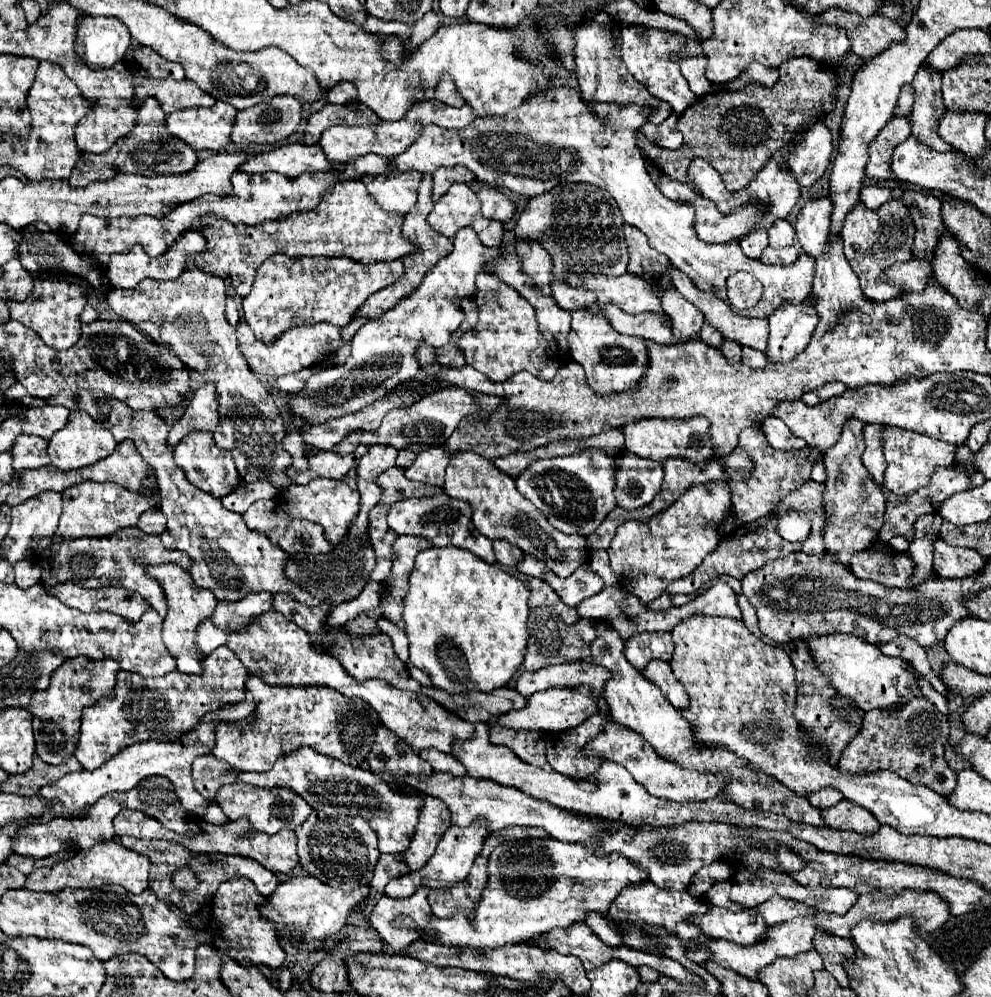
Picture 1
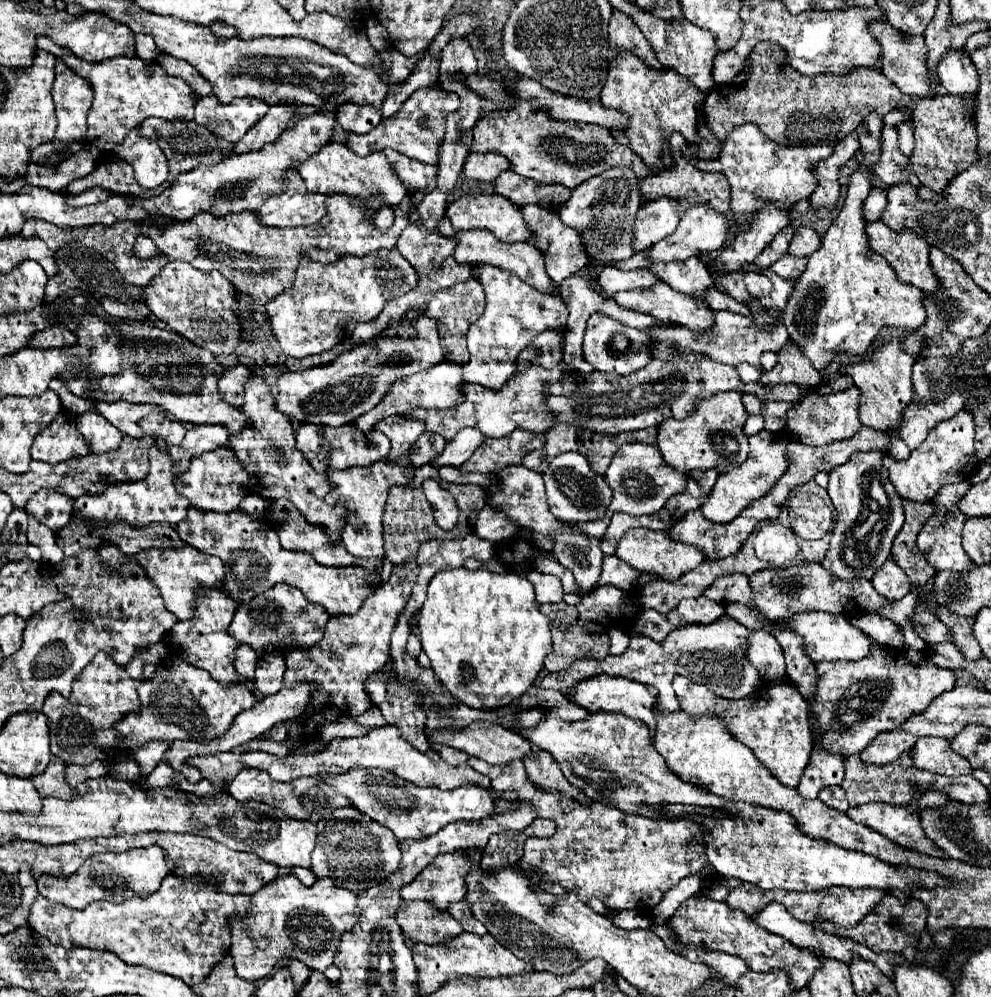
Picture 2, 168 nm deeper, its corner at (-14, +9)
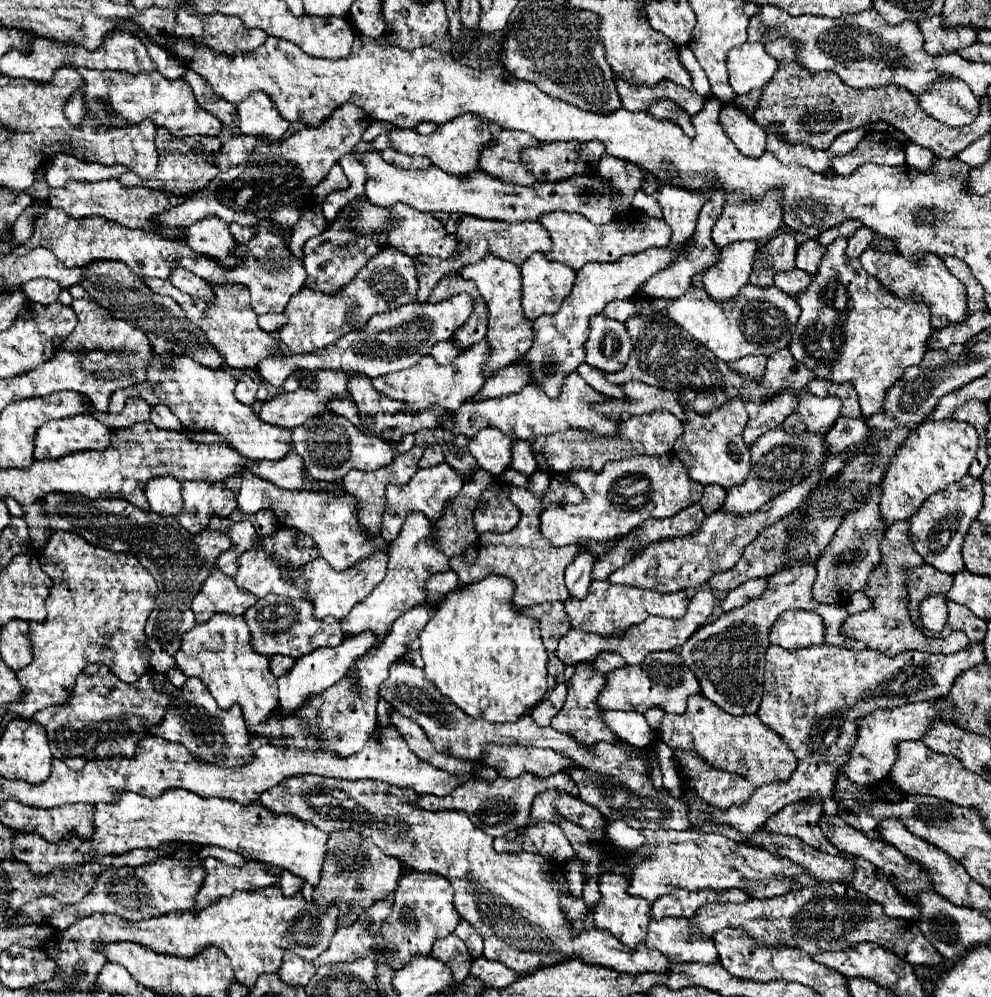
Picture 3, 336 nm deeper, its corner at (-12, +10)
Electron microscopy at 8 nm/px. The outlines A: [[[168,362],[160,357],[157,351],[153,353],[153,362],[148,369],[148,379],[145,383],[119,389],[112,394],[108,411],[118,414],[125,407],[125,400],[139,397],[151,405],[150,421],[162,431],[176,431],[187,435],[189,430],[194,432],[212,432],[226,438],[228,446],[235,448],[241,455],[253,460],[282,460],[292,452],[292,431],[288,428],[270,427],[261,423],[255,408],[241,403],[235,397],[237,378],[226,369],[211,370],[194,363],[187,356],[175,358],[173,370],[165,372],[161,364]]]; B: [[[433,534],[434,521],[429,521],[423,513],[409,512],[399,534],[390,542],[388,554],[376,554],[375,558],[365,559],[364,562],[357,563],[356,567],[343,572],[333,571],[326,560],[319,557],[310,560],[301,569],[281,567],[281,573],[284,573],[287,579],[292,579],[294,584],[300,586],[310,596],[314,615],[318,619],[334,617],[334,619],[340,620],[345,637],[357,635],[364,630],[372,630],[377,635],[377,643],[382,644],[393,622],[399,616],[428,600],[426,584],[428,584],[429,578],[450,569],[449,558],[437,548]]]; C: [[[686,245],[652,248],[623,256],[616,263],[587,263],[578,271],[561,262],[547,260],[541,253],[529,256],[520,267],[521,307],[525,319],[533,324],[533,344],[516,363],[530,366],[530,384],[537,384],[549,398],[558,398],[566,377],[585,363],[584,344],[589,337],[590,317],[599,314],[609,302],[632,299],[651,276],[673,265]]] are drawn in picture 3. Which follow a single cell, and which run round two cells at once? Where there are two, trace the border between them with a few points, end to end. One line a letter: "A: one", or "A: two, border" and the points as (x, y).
A: two, border (151, 406), (163, 404), (188, 430)
B: two, border (387, 554), (386, 572), (382, 579), (340, 621)
C: two, border (577, 271), (570, 292), (564, 298), (558, 310), (553, 313), (540, 315), (532, 321)

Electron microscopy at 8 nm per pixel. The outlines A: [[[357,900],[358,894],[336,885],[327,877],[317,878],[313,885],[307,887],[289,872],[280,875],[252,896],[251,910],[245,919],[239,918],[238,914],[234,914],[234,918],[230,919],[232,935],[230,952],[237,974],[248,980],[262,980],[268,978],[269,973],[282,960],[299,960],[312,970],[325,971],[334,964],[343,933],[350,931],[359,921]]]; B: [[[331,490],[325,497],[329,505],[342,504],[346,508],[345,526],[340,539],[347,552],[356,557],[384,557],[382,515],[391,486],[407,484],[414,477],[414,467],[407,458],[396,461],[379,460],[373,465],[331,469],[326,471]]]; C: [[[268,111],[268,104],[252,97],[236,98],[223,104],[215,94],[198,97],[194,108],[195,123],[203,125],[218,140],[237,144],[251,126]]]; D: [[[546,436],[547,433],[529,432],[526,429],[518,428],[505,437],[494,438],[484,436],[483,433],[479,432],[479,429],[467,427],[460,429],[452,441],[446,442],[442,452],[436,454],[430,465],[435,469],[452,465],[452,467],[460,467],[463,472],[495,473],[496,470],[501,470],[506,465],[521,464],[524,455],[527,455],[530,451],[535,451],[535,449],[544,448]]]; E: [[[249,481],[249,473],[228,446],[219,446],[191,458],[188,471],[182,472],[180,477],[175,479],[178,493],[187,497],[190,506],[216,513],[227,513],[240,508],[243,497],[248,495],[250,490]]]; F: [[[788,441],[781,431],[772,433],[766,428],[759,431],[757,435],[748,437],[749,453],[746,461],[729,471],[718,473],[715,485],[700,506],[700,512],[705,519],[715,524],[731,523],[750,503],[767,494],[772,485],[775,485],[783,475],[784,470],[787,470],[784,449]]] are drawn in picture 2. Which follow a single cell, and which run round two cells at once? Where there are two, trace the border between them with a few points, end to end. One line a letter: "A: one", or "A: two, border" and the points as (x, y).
A: one
B: one
C: one
D: two, border (484, 436), (482, 442), (465, 462), (459, 466)
E: one
F: one

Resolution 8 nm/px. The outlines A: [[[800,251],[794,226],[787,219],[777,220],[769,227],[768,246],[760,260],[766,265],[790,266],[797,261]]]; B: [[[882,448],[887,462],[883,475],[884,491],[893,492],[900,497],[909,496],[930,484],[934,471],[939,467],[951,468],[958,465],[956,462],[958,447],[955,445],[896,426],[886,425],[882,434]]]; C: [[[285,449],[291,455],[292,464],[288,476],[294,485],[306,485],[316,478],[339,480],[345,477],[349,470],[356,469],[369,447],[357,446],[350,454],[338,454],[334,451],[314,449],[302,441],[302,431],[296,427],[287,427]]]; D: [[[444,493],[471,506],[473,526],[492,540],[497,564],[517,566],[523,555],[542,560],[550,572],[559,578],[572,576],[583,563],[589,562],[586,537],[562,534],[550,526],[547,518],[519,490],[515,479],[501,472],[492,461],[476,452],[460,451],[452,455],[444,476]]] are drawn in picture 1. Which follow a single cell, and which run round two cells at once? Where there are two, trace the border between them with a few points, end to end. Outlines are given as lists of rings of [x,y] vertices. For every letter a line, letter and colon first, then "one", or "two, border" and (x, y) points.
A: two, border (796, 245), (786, 245), (784, 247), (768, 246)
B: one
C: one
D: two, border (492, 541), (494, 539), (504, 539), (515, 545), (524, 554)

